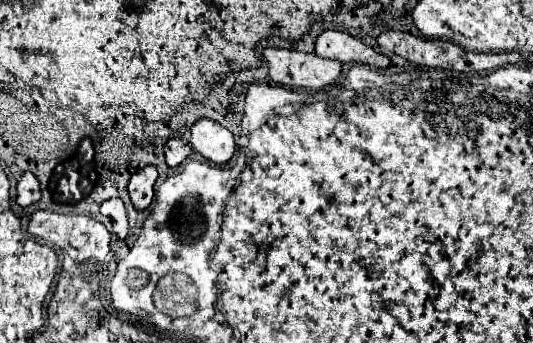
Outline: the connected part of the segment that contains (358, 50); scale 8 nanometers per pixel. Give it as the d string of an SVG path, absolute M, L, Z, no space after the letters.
M325 30L317 38L315 54L319 54L321 58L331 58L339 62L361 62L375 68L389 66L389 58L385 58L385 62L379 62L381 54L373 52L369 46L365 46L361 40L353 38L351 34L337 32L337 30Z

